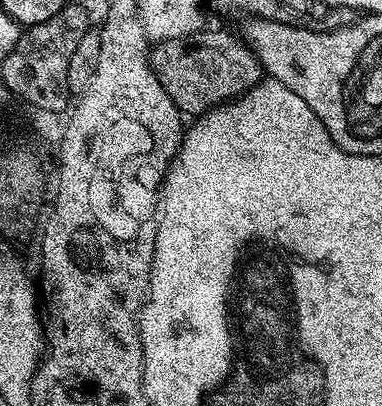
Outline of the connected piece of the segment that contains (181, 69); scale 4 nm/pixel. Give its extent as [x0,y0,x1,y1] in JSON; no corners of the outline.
[150,28,264,116]

